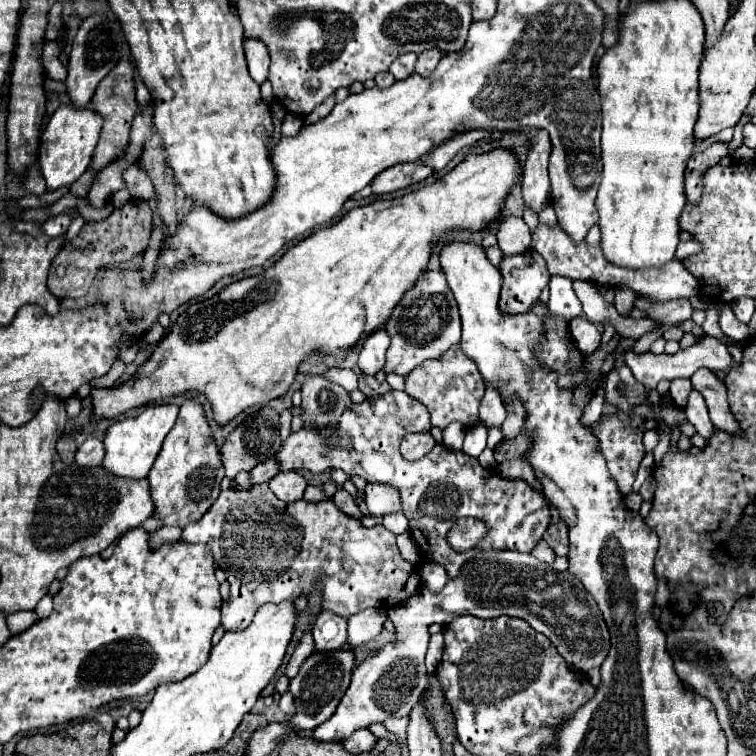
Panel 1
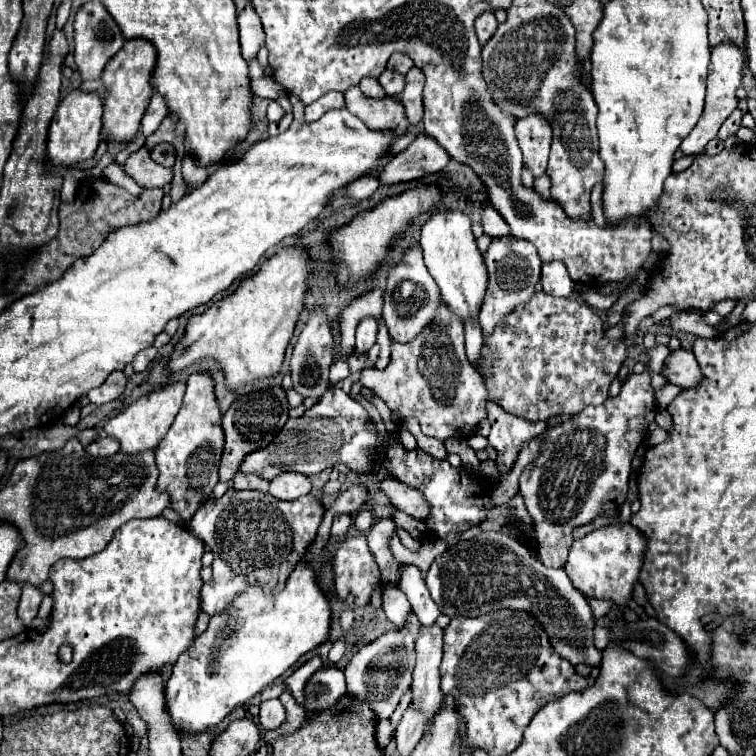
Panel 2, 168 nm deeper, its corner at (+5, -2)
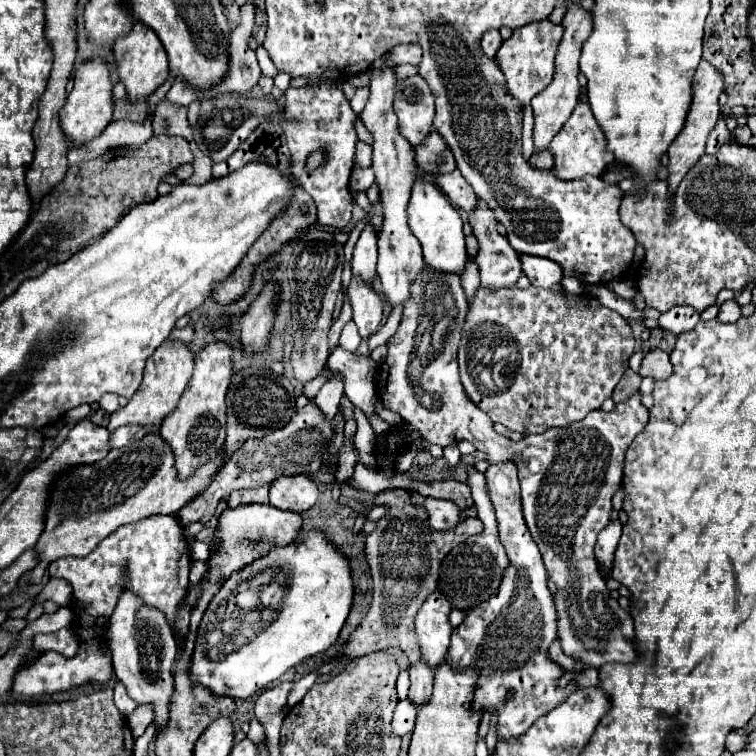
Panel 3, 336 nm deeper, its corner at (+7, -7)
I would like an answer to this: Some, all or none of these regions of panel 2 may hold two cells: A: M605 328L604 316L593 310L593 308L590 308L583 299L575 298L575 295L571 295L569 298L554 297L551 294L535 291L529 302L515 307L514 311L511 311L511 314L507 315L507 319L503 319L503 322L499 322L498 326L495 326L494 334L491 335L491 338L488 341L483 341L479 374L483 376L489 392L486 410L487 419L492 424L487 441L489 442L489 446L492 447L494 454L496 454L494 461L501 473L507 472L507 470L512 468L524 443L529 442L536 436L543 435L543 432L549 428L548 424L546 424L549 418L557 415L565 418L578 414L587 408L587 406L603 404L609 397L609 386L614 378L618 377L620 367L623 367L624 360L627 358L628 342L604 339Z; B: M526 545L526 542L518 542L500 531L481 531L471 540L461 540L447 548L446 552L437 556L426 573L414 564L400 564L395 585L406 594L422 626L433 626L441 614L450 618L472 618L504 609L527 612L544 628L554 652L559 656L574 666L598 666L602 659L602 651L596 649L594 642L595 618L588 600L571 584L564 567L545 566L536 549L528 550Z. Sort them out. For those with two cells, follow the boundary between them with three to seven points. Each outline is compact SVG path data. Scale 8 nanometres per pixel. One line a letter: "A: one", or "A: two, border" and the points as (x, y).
A: two, border (489, 397), (508, 412), (514, 413), (517, 416), (524, 417), (530, 421), (545, 421)
B: two, border (426, 573), (424, 575), (426, 587), (432, 601), (441, 613)

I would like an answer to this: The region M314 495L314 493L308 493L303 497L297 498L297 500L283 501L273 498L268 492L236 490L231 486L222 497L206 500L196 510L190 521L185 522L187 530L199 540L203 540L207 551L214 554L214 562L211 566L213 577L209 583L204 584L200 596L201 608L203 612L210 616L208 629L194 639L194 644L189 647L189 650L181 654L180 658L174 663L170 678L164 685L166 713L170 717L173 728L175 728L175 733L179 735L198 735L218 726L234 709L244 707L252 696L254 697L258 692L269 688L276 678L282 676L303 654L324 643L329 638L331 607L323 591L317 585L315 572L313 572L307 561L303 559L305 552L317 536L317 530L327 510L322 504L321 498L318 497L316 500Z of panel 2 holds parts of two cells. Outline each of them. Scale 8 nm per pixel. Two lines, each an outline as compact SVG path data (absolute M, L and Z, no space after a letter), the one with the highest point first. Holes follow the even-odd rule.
M234 487L228 488L226 493L223 494L222 497L216 499L206 500L201 507L196 510L194 516L190 519L190 521L185 522L187 530L199 540L203 540L205 547L207 547L207 551L212 552L214 554L213 564L211 566L213 577L209 583L205 583L204 587L201 591L200 602L201 608L203 612L209 614L209 616L220 615L223 611L227 610L227 607L234 603L234 600L238 598L238 595L243 594L246 589L249 589L252 585L257 585L261 587L261 590L266 593L266 595L275 595L279 594L279 591L283 589L286 584L286 579L294 570L296 569L297 563L301 561L304 557L305 552L309 549L309 546L312 545L314 539L317 536L317 530L320 527L320 523L322 519L324 519L324 513L326 513L327 508L322 504L321 498L314 498L314 493L308 493L303 497L297 498L297 500L293 501L283 501L277 500L277 498L273 498L271 494L268 492L260 492L258 490L236 490Z
M303 558L286 579L279 594L266 595L261 587L252 585L238 595L220 615L210 617L208 629L194 639L189 650L174 663L172 674L164 685L165 707L170 722L179 735L198 735L218 726L234 709L244 705L258 692L269 688L294 663L329 638L331 607L317 585L315 572Z

